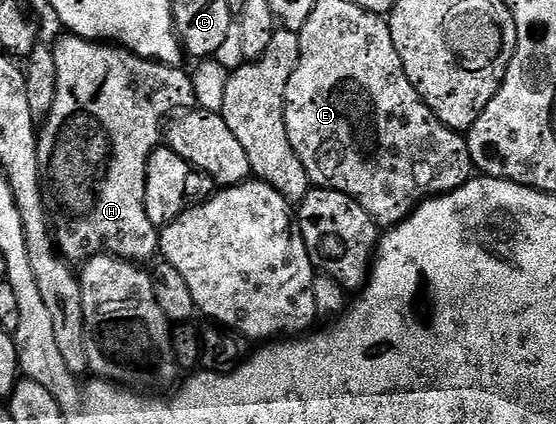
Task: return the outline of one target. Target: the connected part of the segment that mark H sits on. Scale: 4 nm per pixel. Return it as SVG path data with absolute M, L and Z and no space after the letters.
M73 34L63 35L59 44L53 45L56 58L56 96L52 102L52 110L46 116L38 132L38 162L44 166L44 192L47 209L52 213L53 234L56 247L67 261L85 262L94 256L103 254L117 256L119 260L131 262L153 261L160 252L160 232L152 222L148 222L148 210L144 206L144 190L146 189L146 171L150 156L163 143L164 125L175 114L183 110L193 109L196 105L196 91L193 78L185 67L172 64L160 64L156 60L145 60L143 56L130 52L125 46L111 46L106 42L85 40Z

